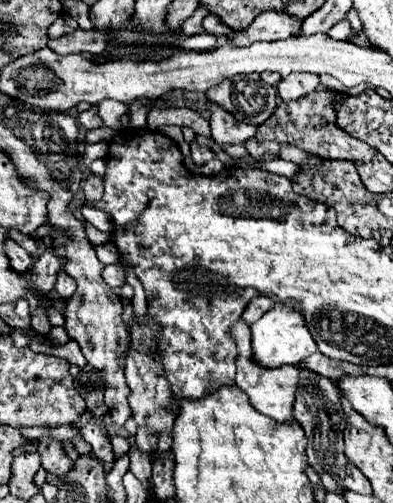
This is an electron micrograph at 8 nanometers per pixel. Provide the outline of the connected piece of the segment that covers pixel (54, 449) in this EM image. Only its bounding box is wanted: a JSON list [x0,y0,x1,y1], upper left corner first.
[38,439,74,477]

